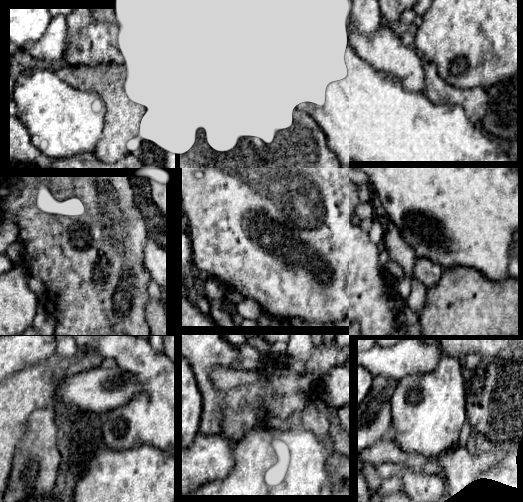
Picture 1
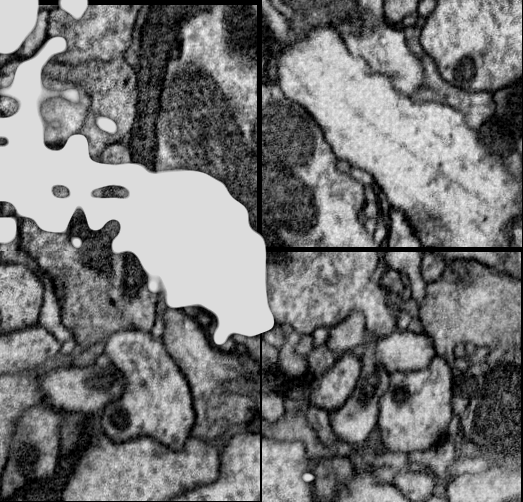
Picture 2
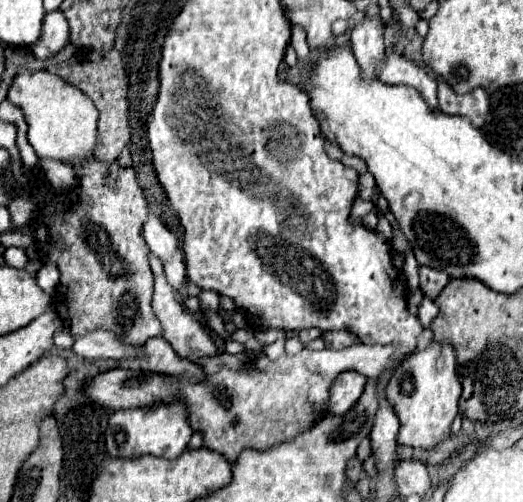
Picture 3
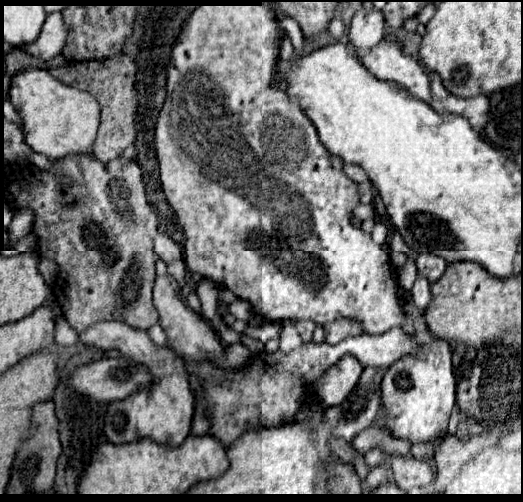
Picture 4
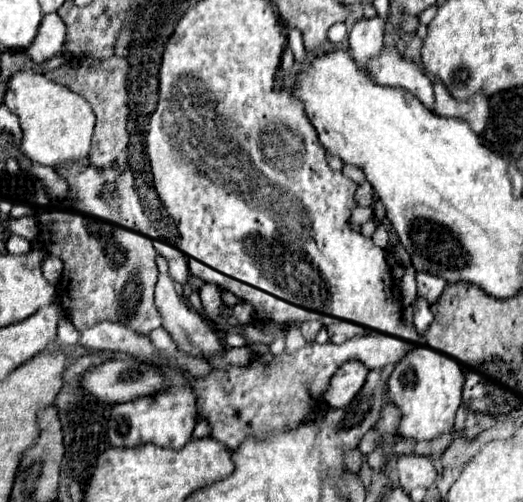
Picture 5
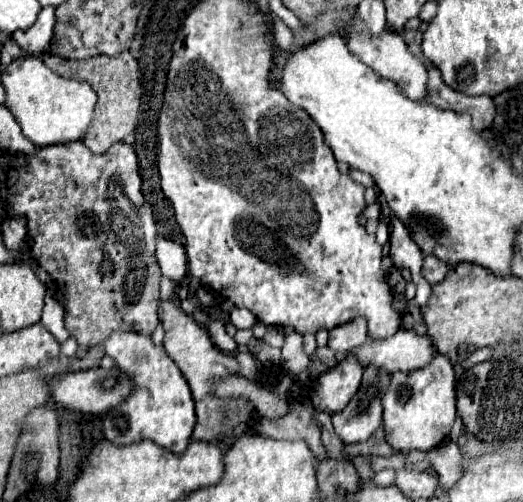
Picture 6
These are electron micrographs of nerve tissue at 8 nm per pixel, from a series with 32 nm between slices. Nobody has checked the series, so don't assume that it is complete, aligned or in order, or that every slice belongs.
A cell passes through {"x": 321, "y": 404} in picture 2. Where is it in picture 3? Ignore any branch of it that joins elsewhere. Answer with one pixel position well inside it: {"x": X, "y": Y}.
{"x": 350, "y": 387}

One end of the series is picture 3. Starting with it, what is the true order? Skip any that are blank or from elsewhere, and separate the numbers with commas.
3, 5, 4, 1, 6, 2

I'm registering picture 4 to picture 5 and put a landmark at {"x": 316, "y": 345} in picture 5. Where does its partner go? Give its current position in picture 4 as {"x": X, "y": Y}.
{"x": 311, "y": 343}

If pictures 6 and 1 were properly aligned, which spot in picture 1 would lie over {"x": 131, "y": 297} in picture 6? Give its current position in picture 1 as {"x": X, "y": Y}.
{"x": 122, "y": 306}

